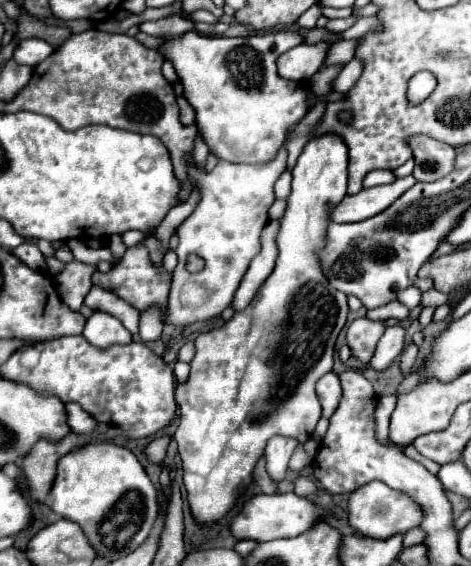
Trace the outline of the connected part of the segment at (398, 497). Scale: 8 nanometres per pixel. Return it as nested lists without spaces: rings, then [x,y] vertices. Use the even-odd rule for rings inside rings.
[[[370,481],[368,485],[356,489],[348,501],[348,513],[350,513],[350,525],[358,533],[374,539],[388,539],[396,533],[406,533],[414,527],[420,527],[424,515],[422,507],[416,501],[412,501],[406,493],[390,489],[382,481]]]

